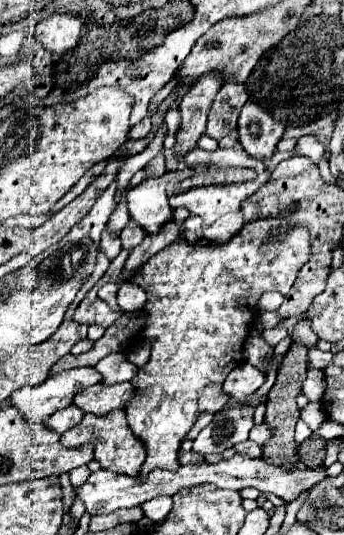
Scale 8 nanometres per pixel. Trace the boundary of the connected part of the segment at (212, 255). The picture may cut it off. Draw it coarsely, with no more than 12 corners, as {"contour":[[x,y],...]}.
{"contour":[[273,217],[225,243],[179,237],[129,279],[147,293],[129,427],[139,477],[177,469],[245,363],[267,291],[309,261]]}

